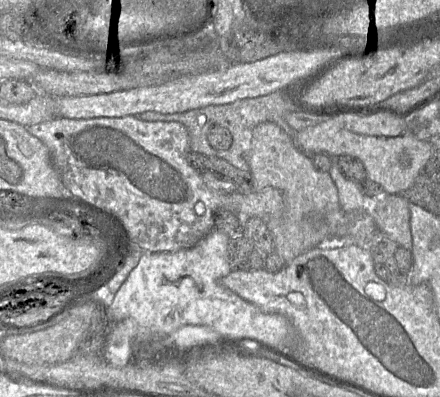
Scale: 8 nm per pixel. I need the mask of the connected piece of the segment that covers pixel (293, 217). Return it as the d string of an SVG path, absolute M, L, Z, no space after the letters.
M263 122L252 132L250 174L253 191L276 188L282 195L280 210L258 218L267 225L274 241L274 251L286 264L326 240L347 234L348 213L340 205L338 191L329 172L317 170L312 160L275 123Z

